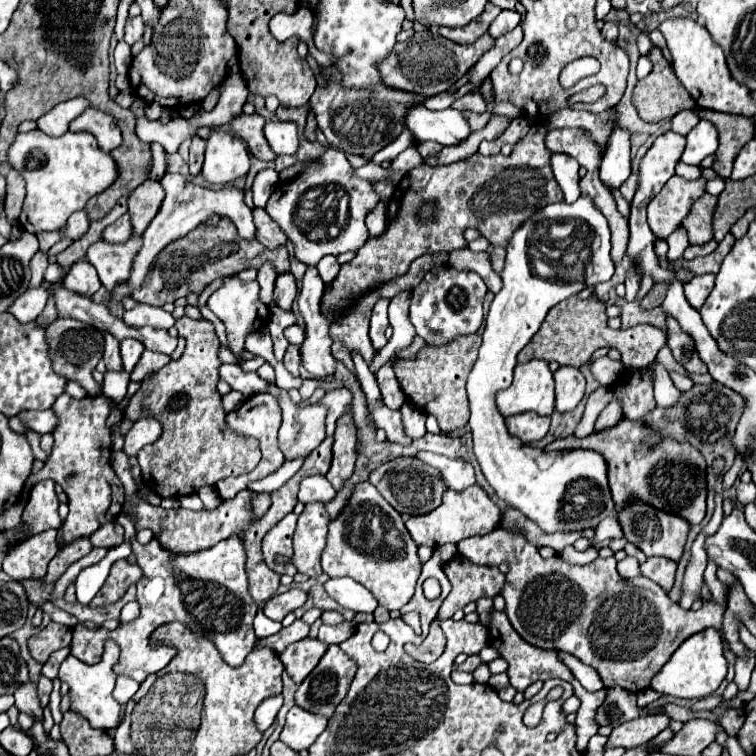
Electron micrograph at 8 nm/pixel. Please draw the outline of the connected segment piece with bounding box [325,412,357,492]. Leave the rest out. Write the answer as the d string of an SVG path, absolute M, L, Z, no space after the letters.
M345 412L341 420L337 422L337 430L333 434L333 464L331 470L325 474L325 478L331 482L331 486L339 492L343 484L351 478L355 470L355 432L353 432L353 416L351 412Z

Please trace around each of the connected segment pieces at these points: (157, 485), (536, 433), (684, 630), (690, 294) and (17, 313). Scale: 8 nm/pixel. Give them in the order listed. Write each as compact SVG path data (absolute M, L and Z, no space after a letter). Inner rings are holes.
M185 316L175 322L175 328L187 340L183 356L169 362L151 380L143 380L135 394L135 400L143 400L143 406L163 424L163 436L137 456L143 484L163 498L189 496L205 484L213 486L227 476L247 474L261 460L257 440L241 436L225 424L225 410L217 392L219 338L213 324Z
M525 412L509 416L507 428L513 436L517 436L521 442L537 442L549 432L549 418L537 414L537 412Z
M495 528L493 532L485 536L471 536L459 542L459 552L469 558L473 564L483 566L499 566L501 562L509 564L507 582L503 586L501 596L505 598L505 614L511 622L511 626L521 634L521 638L537 648L545 650L563 650L575 658L579 658L583 664L597 670L601 676L605 688L621 686L629 692L641 692L649 686L651 678L663 668L663 664L671 658L671 654L693 634L703 632L705 628L721 630L723 624L723 606L717 602L703 604L697 612L683 610L679 604L675 604L667 592L657 586L655 582L649 582L643 575L633 580L623 580L615 564L617 560L611 558L597 558L591 564L585 566L573 566L565 562L561 556L553 556L549 560L543 560L533 544L529 544L521 534L507 532L503 528ZM597 620L597 642L605 642L607 652L597 652L591 644L589 628Z
M703 274L695 276L691 282L685 284L685 298L695 310L699 310L705 304L709 292L713 290L713 282L715 282L713 274Z
M37 286L37 288L27 288L11 306L9 312L19 320L19 322L33 322L45 308L47 302L47 288Z

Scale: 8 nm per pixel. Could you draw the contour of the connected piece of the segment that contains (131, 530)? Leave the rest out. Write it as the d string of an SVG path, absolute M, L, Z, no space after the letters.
M127 514L117 516L117 522L125 528L125 540L131 540L133 554L137 556L137 564L143 570L141 580L137 582L137 602L141 612L135 620L121 624L119 628L107 632L105 628L91 630L83 624L73 628L71 654L81 658L87 664L95 664L101 660L103 644L107 638L113 638L121 648L121 658L115 664L115 674L129 676L137 682L143 682L145 676L159 672L165 668L165 644L153 644L151 634L171 622L185 622L197 636L209 638L221 652L223 660L229 666L241 666L245 656L255 648L255 644L269 646L273 652L281 654L289 644L307 638L309 624L303 620L295 620L289 628L281 628L279 634L257 640L253 634L253 618L255 618L255 602L249 596L249 584L245 574L245 548L241 544L241 536L231 536L221 540L219 544L193 552L193 554L175 555L165 552L161 544L153 538L147 546L141 546L135 540L135 526Z

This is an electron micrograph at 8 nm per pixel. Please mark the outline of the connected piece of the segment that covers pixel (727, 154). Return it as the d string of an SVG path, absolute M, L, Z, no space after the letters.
M699 110L697 116L701 120L709 120L719 132L719 148L715 152L715 160L711 168L719 178L727 178L733 168L733 160L739 154L739 148L745 146L753 138L755 124L743 116L729 116L713 110Z

